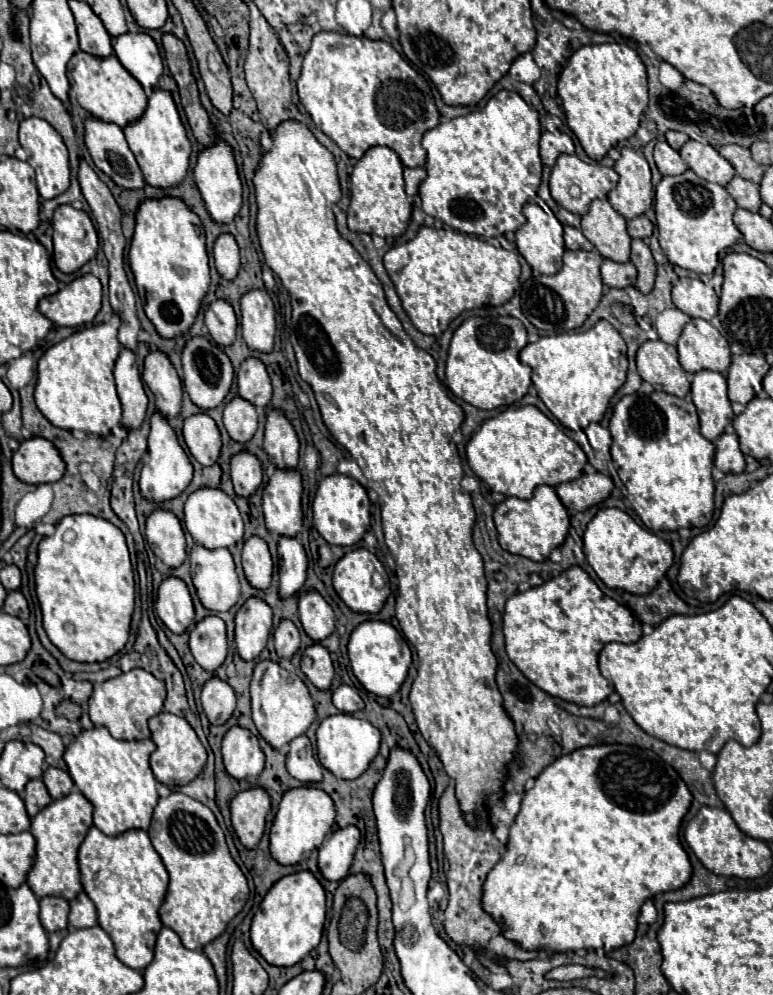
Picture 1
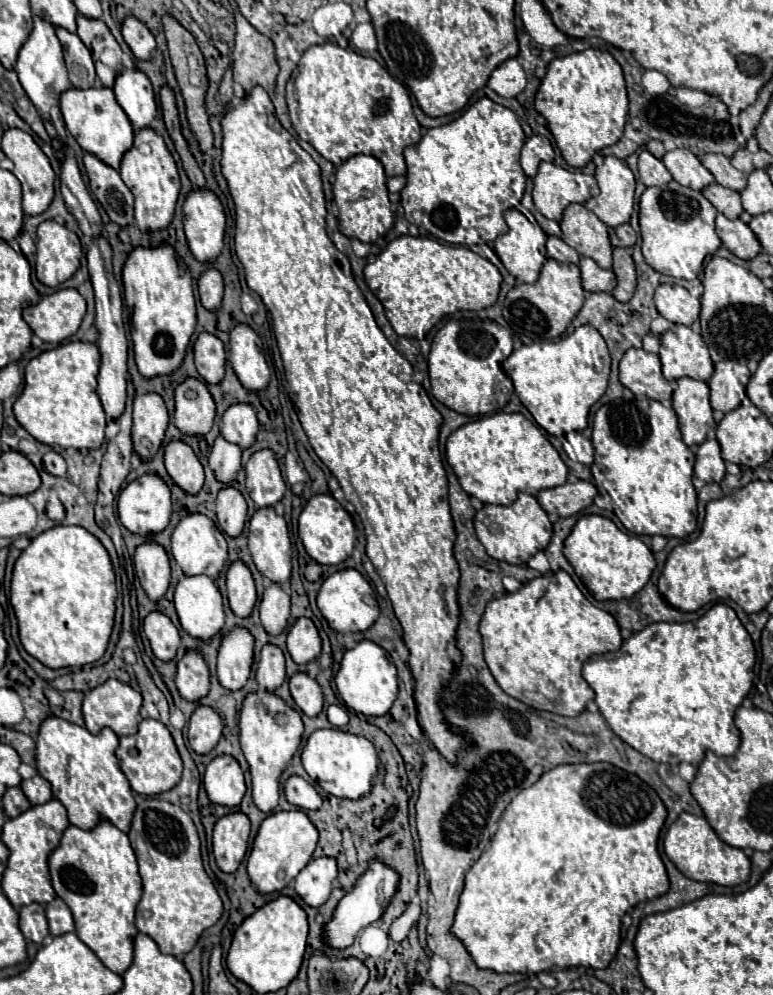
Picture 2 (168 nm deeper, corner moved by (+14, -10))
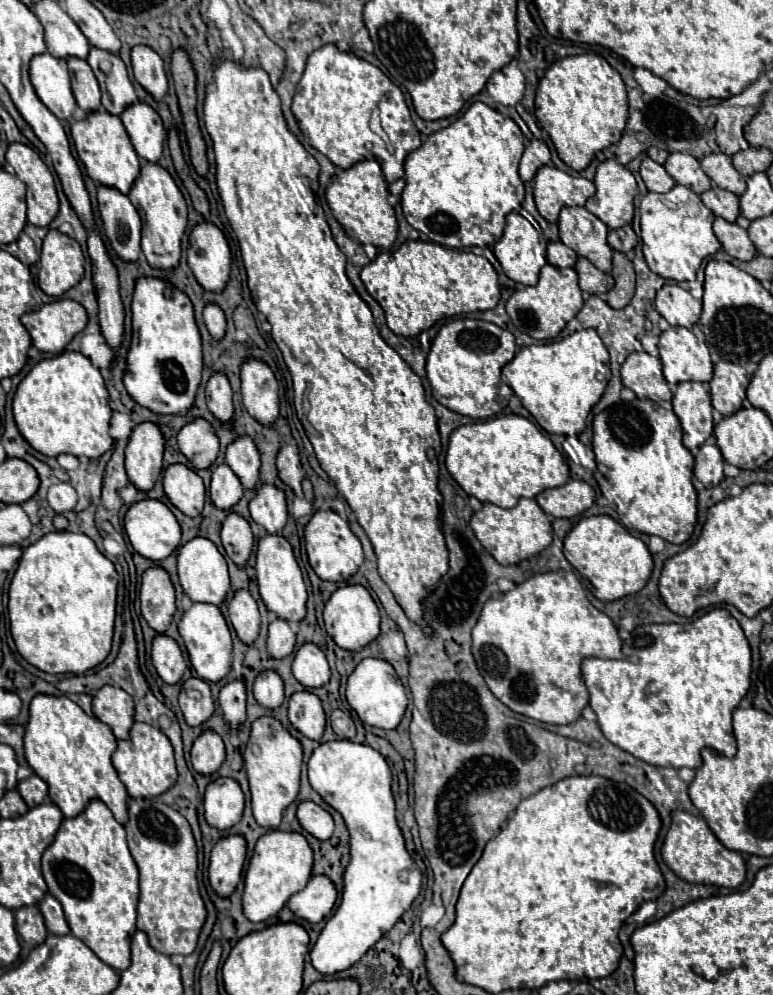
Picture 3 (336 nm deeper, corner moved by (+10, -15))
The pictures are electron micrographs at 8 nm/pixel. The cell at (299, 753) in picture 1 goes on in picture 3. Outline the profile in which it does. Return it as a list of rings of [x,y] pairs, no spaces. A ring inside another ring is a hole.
[[[302,801],[298,805],[298,811],[296,811],[296,817],[298,821],[302,823],[302,827],[312,833],[314,837],[318,839],[328,839],[334,831],[334,821],[332,821],[332,815],[322,809],[320,805],[316,805],[314,801]]]

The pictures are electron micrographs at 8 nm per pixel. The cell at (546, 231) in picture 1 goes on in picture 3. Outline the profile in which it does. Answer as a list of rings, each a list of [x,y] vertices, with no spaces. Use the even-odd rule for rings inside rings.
[[[510,213],[506,215],[506,227],[504,227],[504,235],[502,239],[494,245],[494,255],[496,259],[500,261],[504,273],[516,281],[516,283],[522,283],[522,285],[534,285],[538,283],[538,273],[540,269],[548,263],[546,261],[546,245],[548,245],[548,239],[538,233],[532,223],[528,219],[524,219],[520,213]]]

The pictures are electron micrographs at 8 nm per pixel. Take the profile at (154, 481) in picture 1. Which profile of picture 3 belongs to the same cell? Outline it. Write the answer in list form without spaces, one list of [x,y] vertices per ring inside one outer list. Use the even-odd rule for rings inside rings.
[[[142,499],[130,505],[130,509],[124,515],[124,529],[134,551],[152,561],[162,561],[180,545],[180,525],[170,507],[160,499]]]

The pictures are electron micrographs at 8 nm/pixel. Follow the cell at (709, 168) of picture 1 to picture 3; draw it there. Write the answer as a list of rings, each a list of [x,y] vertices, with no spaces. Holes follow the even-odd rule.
[[[670,153],[668,161],[664,163],[664,169],[670,173],[670,177],[684,187],[690,187],[694,193],[704,193],[712,187],[710,177],[702,171],[696,157],[688,153]]]

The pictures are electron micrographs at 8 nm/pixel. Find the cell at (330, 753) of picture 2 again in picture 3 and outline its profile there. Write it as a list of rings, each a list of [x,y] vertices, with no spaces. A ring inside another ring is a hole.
[[[350,739],[320,743],[310,755],[308,779],[314,791],[318,791],[318,795],[322,795],[322,799],[328,805],[332,805],[336,811],[342,813],[350,831],[350,863],[344,873],[344,893],[342,893],[340,907],[326,921],[318,941],[310,951],[312,965],[322,975],[334,975],[354,965],[386,931],[394,927],[394,923],[402,917],[402,913],[410,909],[412,901],[420,895],[422,873],[416,869],[412,857],[404,847],[404,839],[394,815],[394,797],[390,791],[392,785],[390,767],[376,749],[362,743],[354,743]]]

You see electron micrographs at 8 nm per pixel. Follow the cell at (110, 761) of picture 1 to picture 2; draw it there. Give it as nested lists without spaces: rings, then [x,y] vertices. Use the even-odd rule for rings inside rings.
[[[54,714],[42,720],[34,748],[36,770],[50,782],[54,798],[64,804],[70,824],[90,830],[100,822],[100,818],[108,818],[118,830],[130,830],[136,802],[132,798],[130,784],[118,766],[118,758],[114,754],[116,748],[118,736],[110,728],[90,734],[84,726],[72,724]]]

